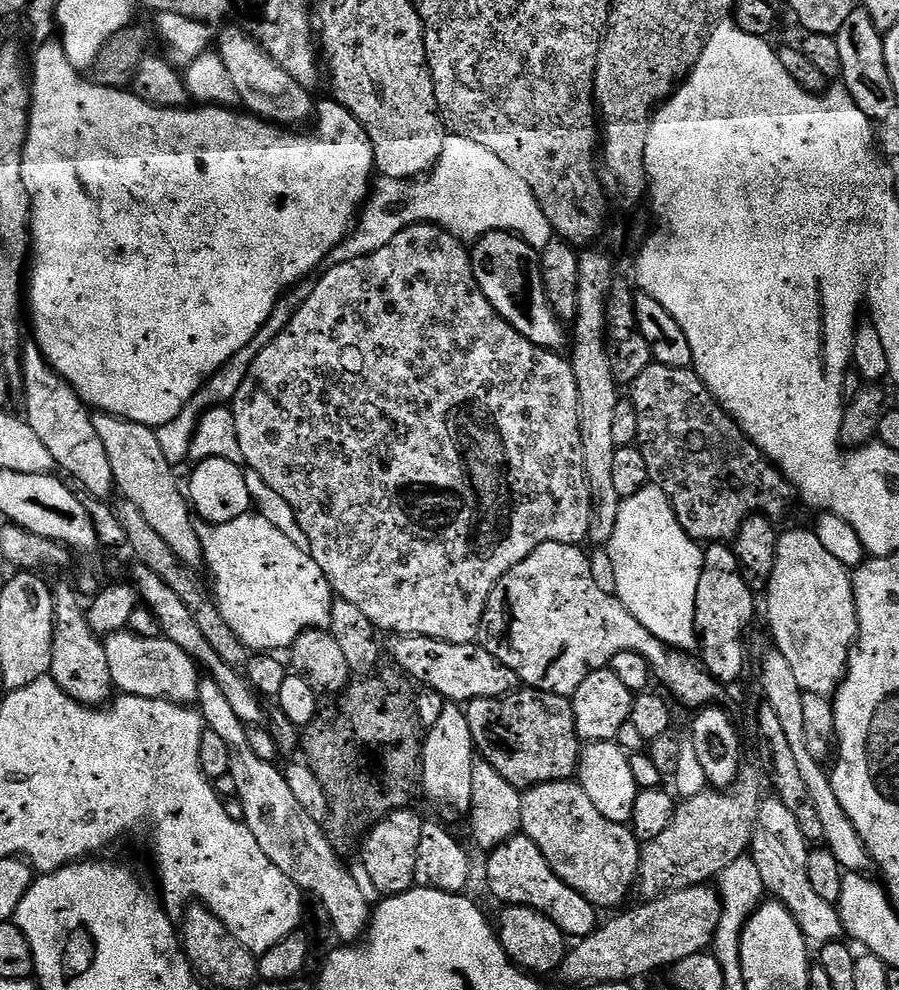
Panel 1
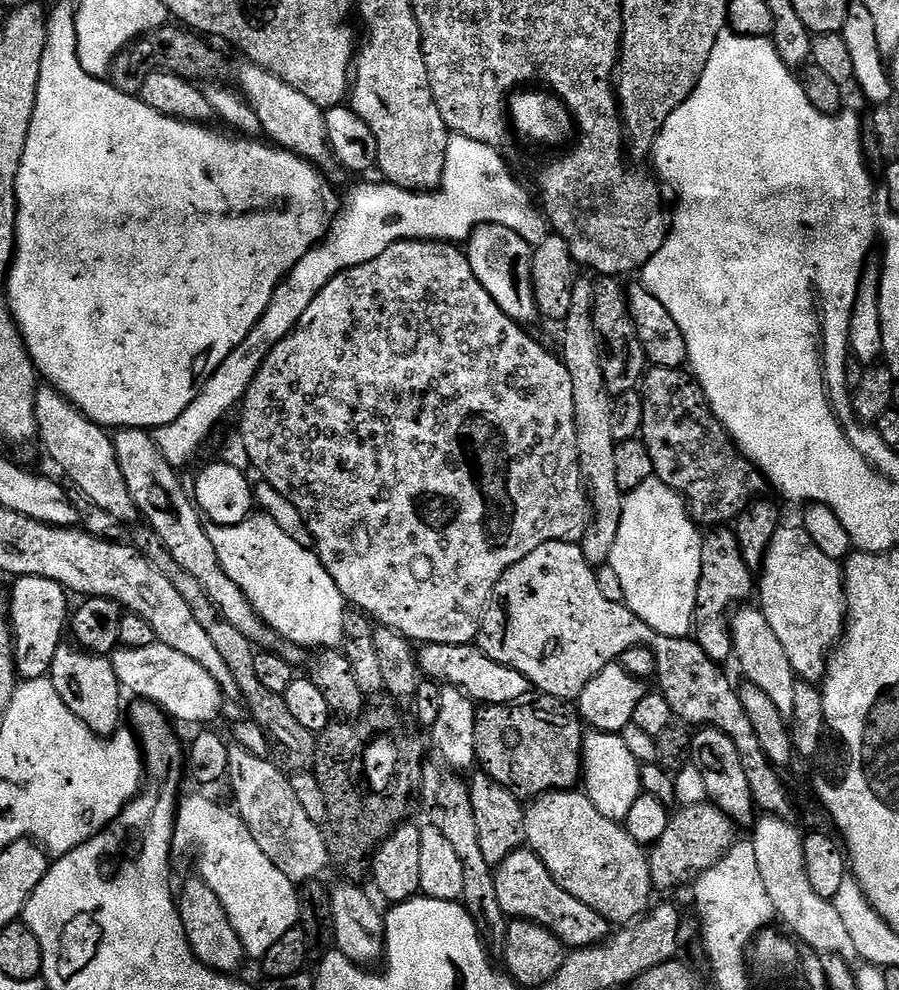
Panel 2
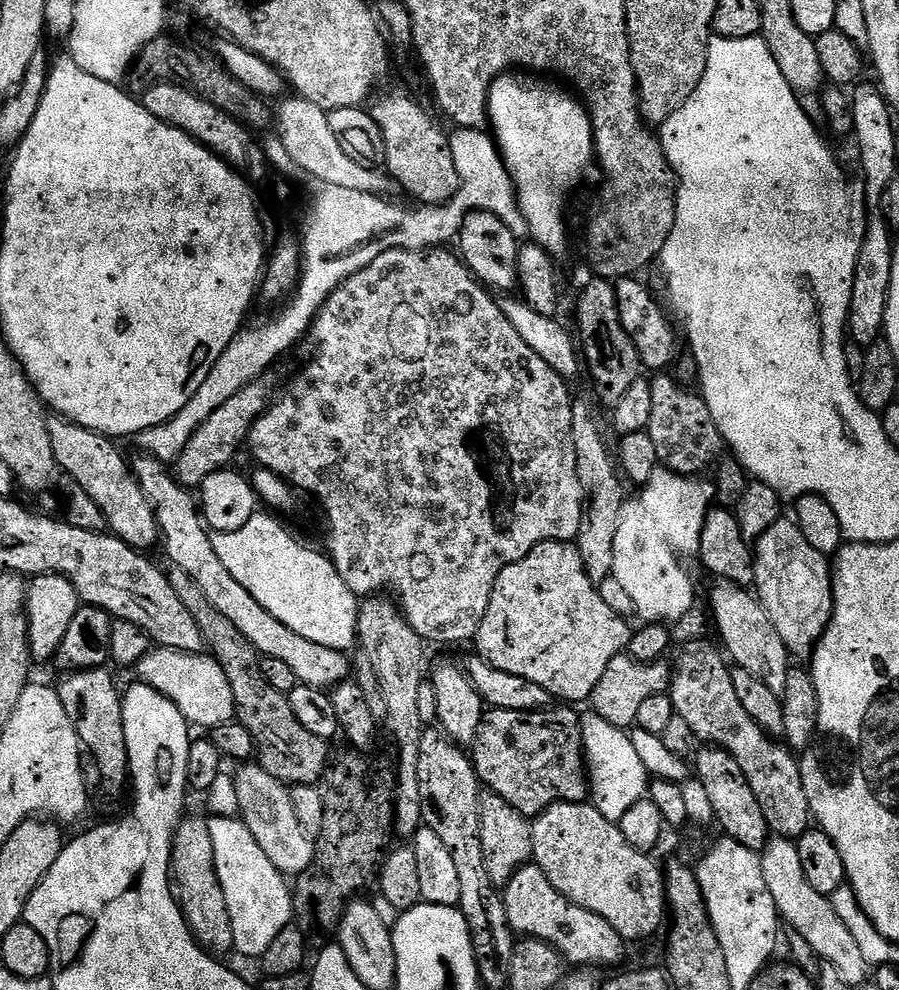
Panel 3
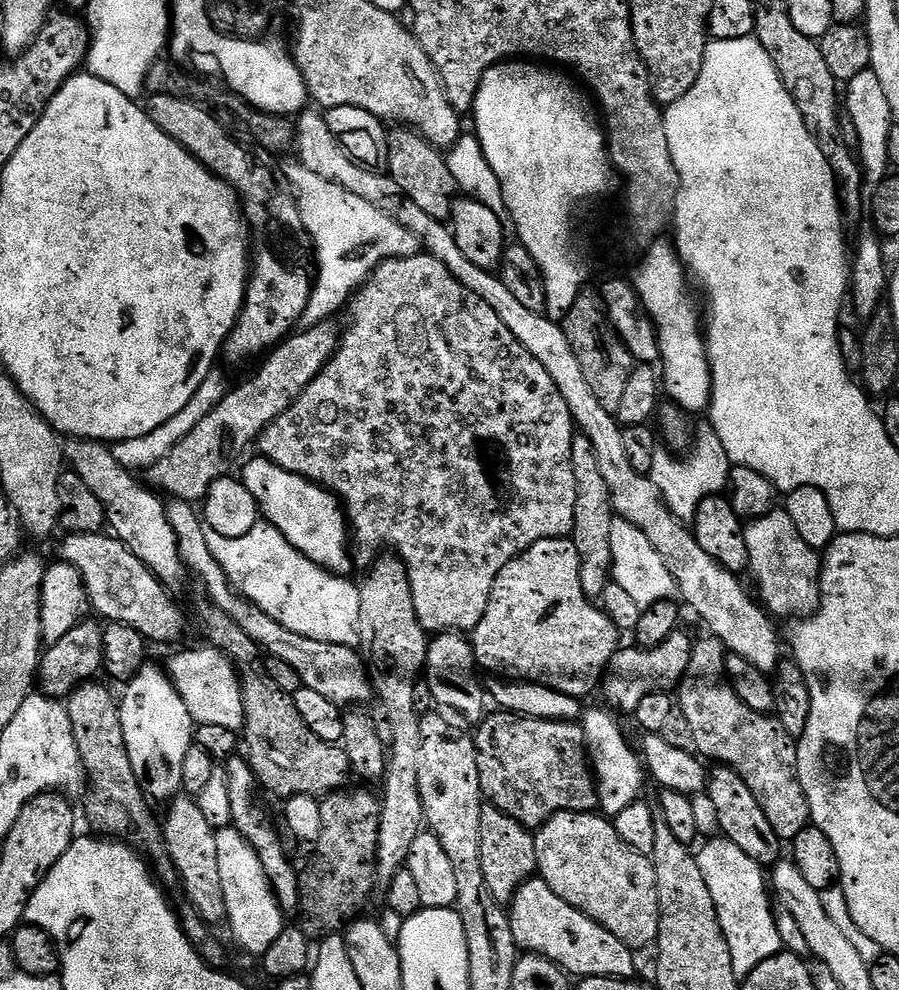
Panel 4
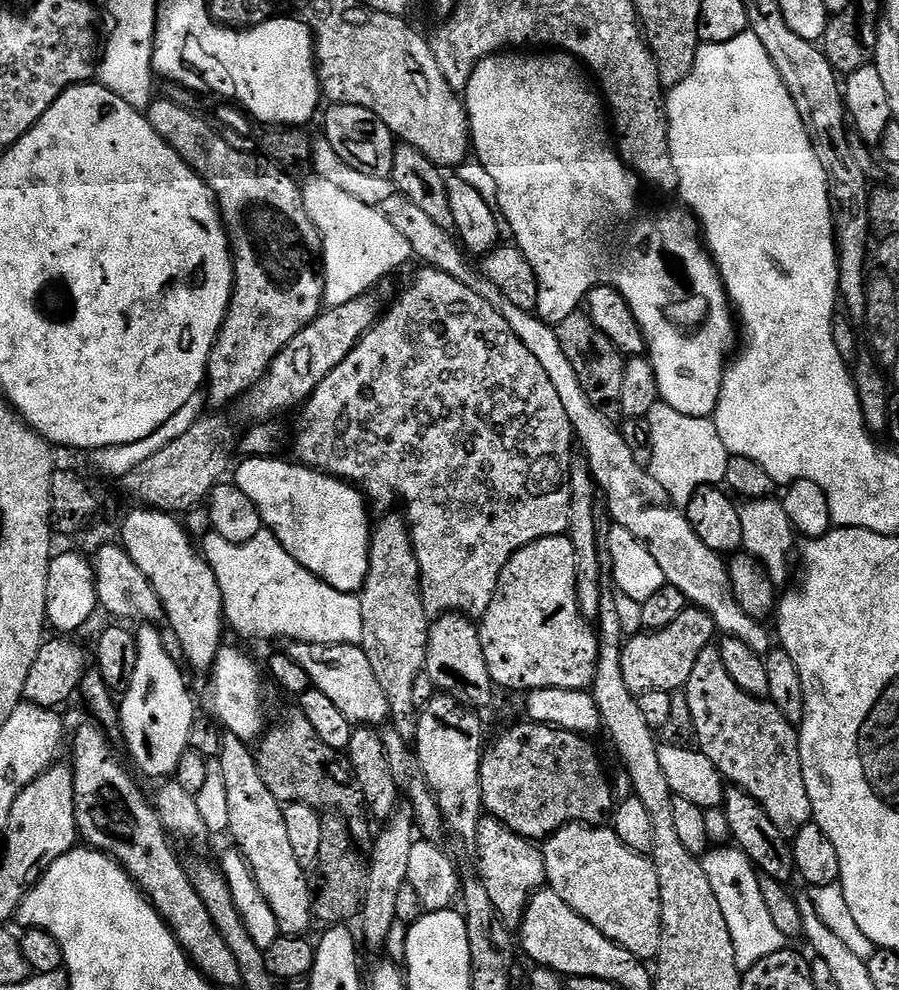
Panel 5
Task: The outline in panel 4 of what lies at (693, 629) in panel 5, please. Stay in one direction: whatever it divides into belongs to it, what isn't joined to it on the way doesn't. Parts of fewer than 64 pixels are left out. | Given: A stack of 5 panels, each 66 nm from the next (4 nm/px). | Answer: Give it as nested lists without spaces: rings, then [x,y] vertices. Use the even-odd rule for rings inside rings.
[[[677,630],[674,634],[670,634],[670,638],[666,638],[666,642],[653,648],[631,647],[621,647],[612,655],[610,671],[602,684],[602,693],[604,692],[605,698],[609,700],[607,703],[613,709],[621,708],[628,714],[635,713],[638,702],[642,702],[646,694],[671,693],[688,675],[694,640],[693,637],[688,637],[684,630]]]

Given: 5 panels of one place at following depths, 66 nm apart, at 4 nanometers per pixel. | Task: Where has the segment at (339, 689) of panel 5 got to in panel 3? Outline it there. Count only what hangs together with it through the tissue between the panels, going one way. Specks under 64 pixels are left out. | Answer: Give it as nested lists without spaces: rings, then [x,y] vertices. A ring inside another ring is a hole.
[[[147,454],[137,457],[131,461],[132,472],[142,486],[142,494],[146,494],[156,511],[162,545],[170,563],[178,566],[178,570],[186,570],[186,574],[202,586],[202,594],[206,594],[207,600],[245,636],[246,642],[255,646],[261,657],[280,659],[294,670],[297,681],[306,686],[331,690],[337,684],[345,683],[349,679],[349,657],[326,646],[318,646],[318,642],[310,642],[310,638],[302,638],[302,634],[294,634],[290,626],[282,626],[274,614],[262,610],[262,606],[254,602],[254,594],[250,594],[250,590],[222,566],[222,558],[218,558],[214,546],[210,546],[209,529],[202,519],[197,497],[176,479],[169,465]]]

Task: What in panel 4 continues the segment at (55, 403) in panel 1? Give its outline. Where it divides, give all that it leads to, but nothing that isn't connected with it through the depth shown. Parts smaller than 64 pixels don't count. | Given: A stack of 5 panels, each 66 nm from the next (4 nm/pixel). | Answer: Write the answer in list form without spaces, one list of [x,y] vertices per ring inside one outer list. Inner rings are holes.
[[[72,438],[63,445],[62,451],[67,467],[77,472],[82,482],[94,490],[94,498],[104,504],[104,518],[111,535],[122,541],[130,554],[143,562],[165,588],[175,590],[184,579],[189,579],[190,573],[184,567],[178,550],[178,538],[168,521],[165,501],[151,487],[140,485],[132,477],[135,475],[114,458],[111,447],[103,443]]]

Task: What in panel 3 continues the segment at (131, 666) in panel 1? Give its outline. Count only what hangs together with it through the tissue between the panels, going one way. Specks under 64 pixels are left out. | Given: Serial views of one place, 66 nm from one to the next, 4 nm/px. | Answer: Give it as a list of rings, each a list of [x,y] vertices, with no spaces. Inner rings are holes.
[[[153,647],[139,660],[134,672],[139,679],[158,690],[188,719],[189,725],[211,730],[230,722],[236,715],[234,694],[230,694],[230,682],[222,674],[222,666],[211,655],[194,652],[176,652],[172,648]]]

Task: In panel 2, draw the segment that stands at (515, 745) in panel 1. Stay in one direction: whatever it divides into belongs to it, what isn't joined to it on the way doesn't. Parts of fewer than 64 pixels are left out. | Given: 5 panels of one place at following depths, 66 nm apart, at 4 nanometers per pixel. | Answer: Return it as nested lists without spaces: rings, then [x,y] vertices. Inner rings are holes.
[[[537,695],[518,704],[486,704],[477,711],[474,746],[476,764],[494,782],[513,788],[521,797],[535,798],[548,792],[566,792],[575,789],[582,780],[582,753],[585,725],[577,709],[569,701],[553,696]]]

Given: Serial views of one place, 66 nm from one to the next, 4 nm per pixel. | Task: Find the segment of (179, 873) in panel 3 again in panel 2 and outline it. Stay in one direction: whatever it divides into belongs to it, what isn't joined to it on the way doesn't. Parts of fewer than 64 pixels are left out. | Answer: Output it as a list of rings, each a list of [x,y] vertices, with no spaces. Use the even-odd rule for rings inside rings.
[[[199,878],[188,880],[184,889],[178,892],[178,907],[182,918],[182,930],[186,930],[186,938],[190,950],[208,968],[225,974],[239,973],[239,968],[246,961],[246,953],[234,926],[230,926],[230,918],[226,914],[226,906],[218,902],[218,894],[206,886]]]

